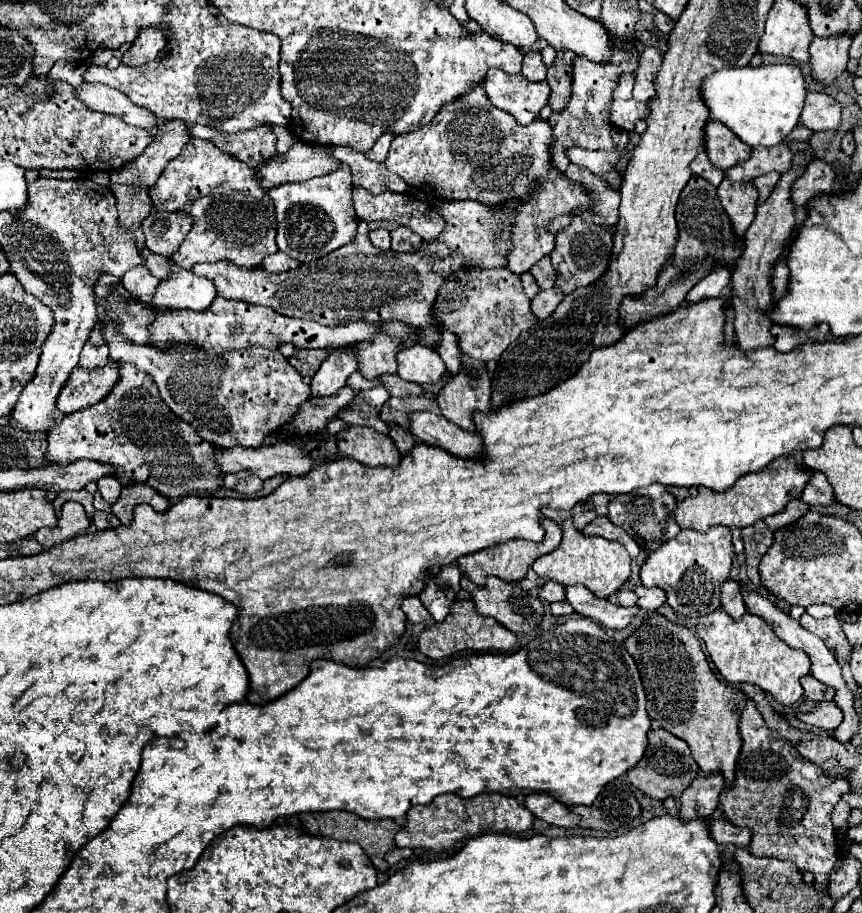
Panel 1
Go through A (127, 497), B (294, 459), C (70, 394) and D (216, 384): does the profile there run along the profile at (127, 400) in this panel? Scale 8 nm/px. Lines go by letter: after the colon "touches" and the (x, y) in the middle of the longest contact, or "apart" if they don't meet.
A: touches (149, 486)
B: touches (215, 462)
C: touches (101, 399)
D: touches (167, 404)

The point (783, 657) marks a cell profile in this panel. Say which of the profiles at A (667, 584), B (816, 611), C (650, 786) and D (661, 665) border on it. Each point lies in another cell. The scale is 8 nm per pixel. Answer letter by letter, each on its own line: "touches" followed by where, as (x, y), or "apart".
A: touches (708, 614)
B: apart
C: apart
D: touches (711, 662)

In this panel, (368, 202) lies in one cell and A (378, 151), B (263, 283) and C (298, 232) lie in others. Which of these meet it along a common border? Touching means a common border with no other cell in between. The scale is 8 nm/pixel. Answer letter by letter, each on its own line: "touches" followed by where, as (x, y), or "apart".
A: apart
B: touches (443, 227)
C: touches (353, 205)

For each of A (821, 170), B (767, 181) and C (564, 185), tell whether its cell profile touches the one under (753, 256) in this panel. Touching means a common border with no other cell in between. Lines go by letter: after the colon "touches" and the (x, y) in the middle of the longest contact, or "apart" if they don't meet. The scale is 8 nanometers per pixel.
A: touches (793, 184)
B: touches (771, 191)
C: apart

